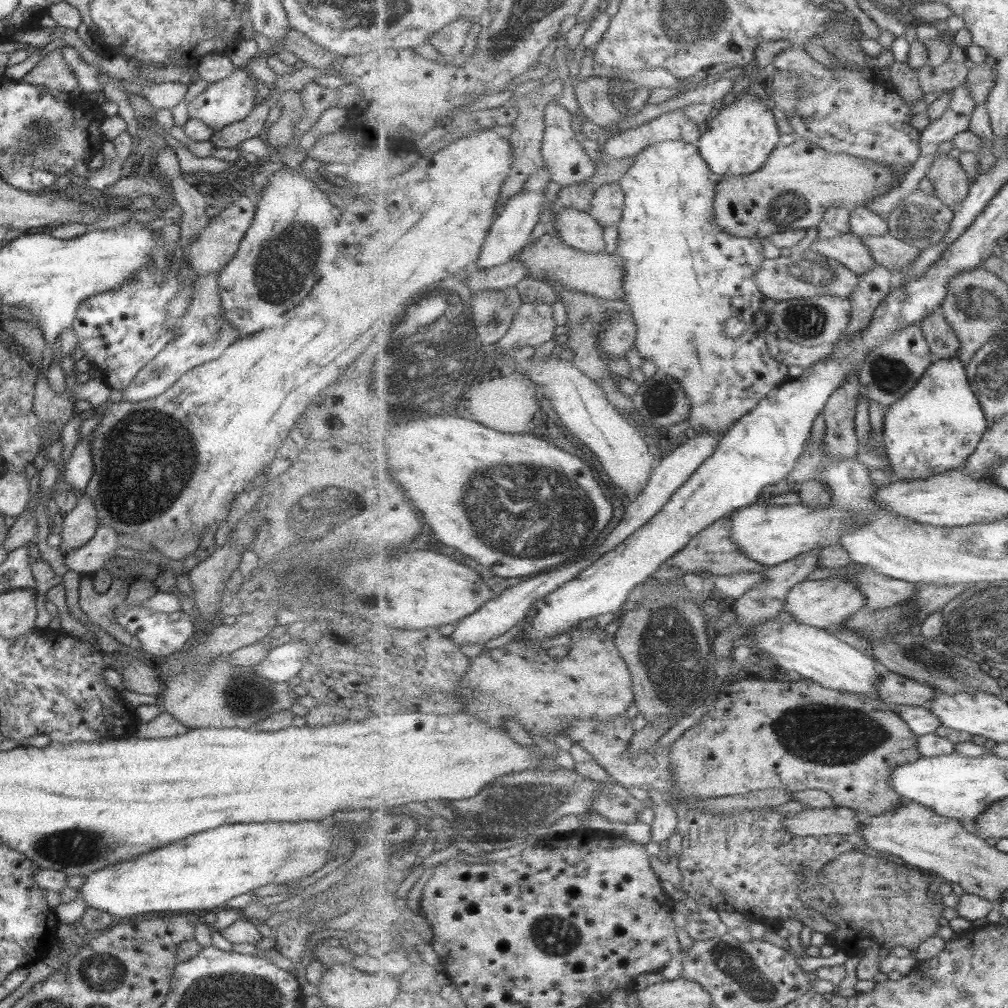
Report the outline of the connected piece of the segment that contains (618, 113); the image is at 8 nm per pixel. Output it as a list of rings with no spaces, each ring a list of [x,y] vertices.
[[[589,77],[574,86],[581,116],[598,126],[616,126],[627,112],[613,106],[608,78]]]

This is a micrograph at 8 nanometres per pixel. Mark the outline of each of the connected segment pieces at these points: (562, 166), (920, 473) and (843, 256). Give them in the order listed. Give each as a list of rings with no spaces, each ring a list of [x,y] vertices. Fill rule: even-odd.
[[[557,95],[553,101],[549,101],[546,112],[546,131],[544,136],[544,143],[542,146],[542,153],[546,166],[551,170],[553,175],[553,182],[567,188],[569,186],[579,185],[587,182],[589,178],[597,172],[599,162],[595,161],[577,140],[573,126],[571,126],[571,118],[575,116],[567,111],[567,108],[559,106],[557,100],[561,95]]]
[[[958,356],[936,360],[915,388],[885,409],[883,425],[881,440],[884,442],[886,458],[890,461],[890,468],[894,469],[898,480],[905,481],[931,478],[942,472],[962,468],[966,460],[974,454],[989,428],[986,411],[977,393],[971,388],[966,365]]]
[[[847,233],[835,238],[818,238],[813,241],[809,250],[817,254],[838,260],[858,276],[867,274],[875,265],[872,250],[855,233]]]

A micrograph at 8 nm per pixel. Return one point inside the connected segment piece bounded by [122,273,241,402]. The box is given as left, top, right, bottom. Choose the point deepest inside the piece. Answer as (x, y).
(203, 334)

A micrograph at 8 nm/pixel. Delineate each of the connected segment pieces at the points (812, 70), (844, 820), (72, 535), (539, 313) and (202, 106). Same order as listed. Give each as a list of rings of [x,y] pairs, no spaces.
[[[803,47],[789,48],[775,57],[773,66],[781,72],[794,71],[799,74],[806,73],[814,75],[819,79],[827,79],[827,77],[833,75],[831,70],[827,70],[825,66],[815,62],[807,53]]]
[[[837,805],[826,809],[807,809],[789,815],[784,820],[786,829],[797,836],[827,836],[859,834],[860,820],[852,808]]]
[[[84,493],[78,495],[75,507],[63,515],[61,524],[61,544],[57,550],[67,556],[85,545],[96,532],[97,516],[91,499]]]
[[[522,303],[510,319],[511,328],[496,344],[510,352],[523,346],[538,347],[554,336],[557,327],[555,308],[548,303]]]
[[[243,67],[235,68],[231,74],[214,83],[209,83],[192,102],[187,105],[188,118],[204,122],[212,131],[221,130],[228,124],[243,120],[254,108],[256,80]]]

